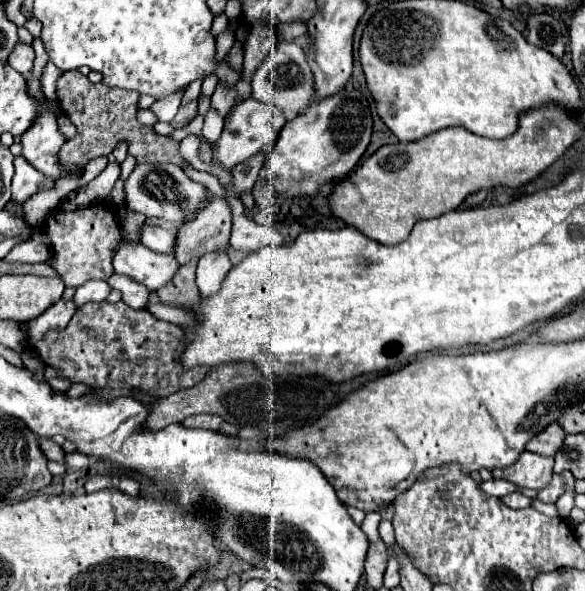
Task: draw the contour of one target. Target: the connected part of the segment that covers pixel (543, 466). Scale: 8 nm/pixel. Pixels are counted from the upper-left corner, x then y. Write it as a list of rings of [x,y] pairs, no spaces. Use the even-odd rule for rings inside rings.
[[[523,451],[523,455],[519,455],[519,459],[513,465],[495,469],[493,477],[501,477],[515,485],[539,491],[549,485],[551,473],[553,473],[553,457],[543,457],[531,451]]]

